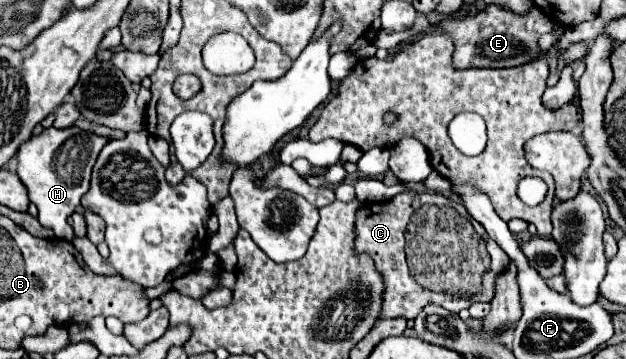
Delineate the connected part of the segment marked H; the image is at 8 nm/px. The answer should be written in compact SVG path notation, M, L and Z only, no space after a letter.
M76 126L72 128L46 128L42 134L32 136L24 146L20 146L18 158L18 176L28 190L28 198L38 208L38 220L42 226L50 228L56 238L72 240L72 228L66 218L80 206L80 198L90 188L90 174L94 162L108 140L90 132L84 132Z

